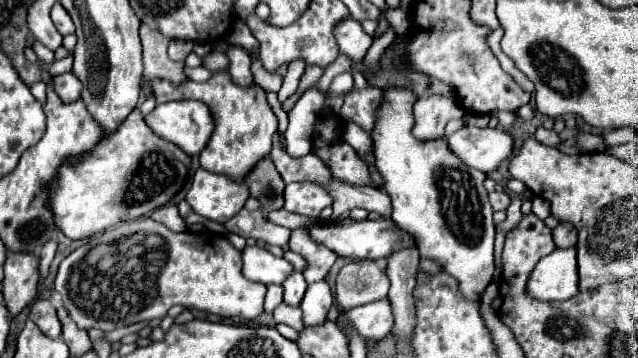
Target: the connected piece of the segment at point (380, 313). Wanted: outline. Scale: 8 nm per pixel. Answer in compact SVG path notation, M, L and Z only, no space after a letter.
M388 297L350 309L350 313L346 313L346 319L350 323L354 323L354 327L358 329L360 335L364 335L364 339L368 339L368 337L382 339L384 335L390 333L390 329L394 325L392 305L390 305Z

